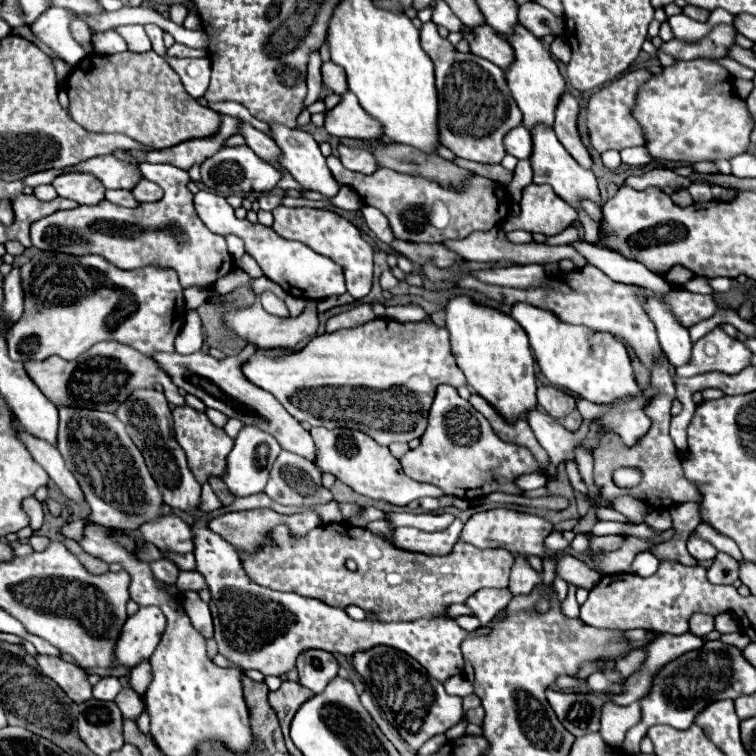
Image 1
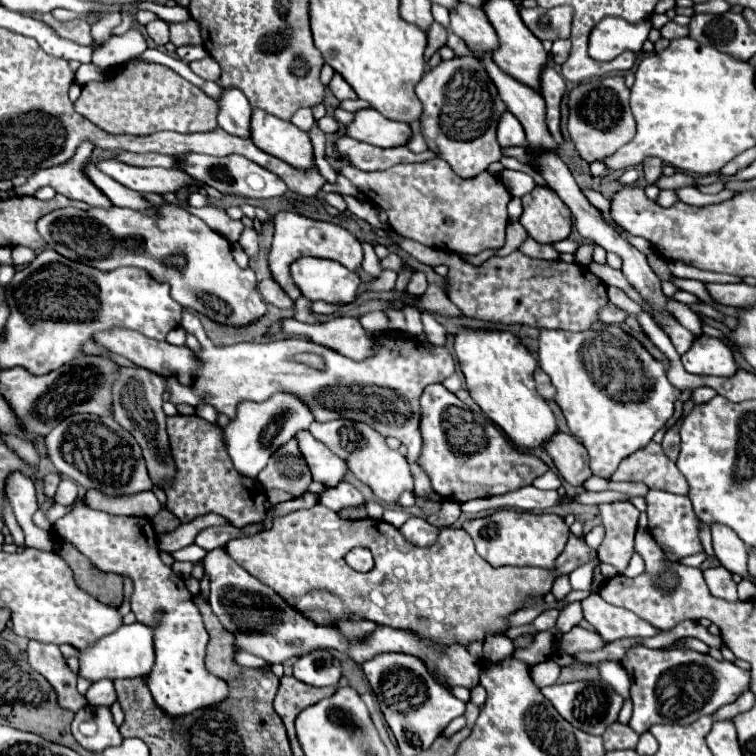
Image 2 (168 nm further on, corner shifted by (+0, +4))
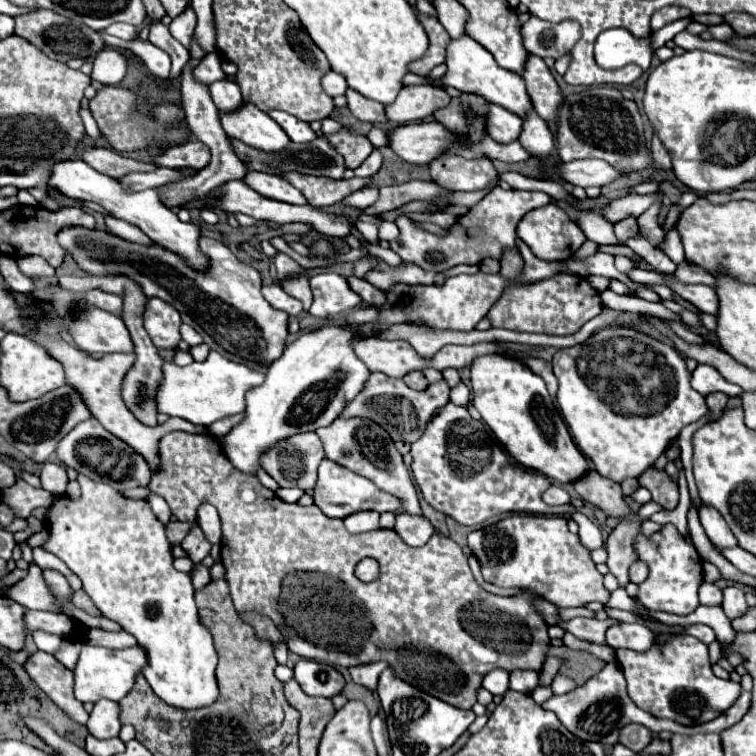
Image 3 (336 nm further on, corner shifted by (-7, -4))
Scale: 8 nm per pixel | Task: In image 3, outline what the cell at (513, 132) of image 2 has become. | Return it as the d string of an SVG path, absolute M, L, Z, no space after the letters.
M497 104L485 106L485 130L493 140L499 140L501 144L517 140L521 124L523 120L507 108L501 108Z

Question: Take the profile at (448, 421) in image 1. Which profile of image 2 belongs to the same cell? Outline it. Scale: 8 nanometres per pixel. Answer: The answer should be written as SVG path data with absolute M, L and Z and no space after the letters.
M432 384L422 398L422 452L418 456L420 468L432 480L434 492L442 498L466 502L472 498L488 498L518 490L532 484L532 480L548 470L548 466L532 452L518 450L492 420L480 422L468 414L466 404L446 390L442 384Z

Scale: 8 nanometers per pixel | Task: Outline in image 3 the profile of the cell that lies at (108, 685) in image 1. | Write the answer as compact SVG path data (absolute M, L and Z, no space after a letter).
M99 700L89 714L87 730L95 738L115 738L119 736L119 704L111 700Z

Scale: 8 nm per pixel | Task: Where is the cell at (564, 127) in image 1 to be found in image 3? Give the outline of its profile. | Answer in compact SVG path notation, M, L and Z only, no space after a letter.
M529 54L521 78L525 80L527 96L531 96L531 104L539 116L543 116L545 122L553 120L557 116L557 108L561 104L561 90L545 66L543 58Z

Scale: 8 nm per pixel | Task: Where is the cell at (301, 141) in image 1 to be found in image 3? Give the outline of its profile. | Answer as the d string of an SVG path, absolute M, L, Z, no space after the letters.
M245 102L243 108L237 108L233 112L219 112L219 120L227 136L243 140L253 148L279 152L279 148L285 148L289 144L283 128L279 128L279 124L271 120L269 114L261 112L253 104Z

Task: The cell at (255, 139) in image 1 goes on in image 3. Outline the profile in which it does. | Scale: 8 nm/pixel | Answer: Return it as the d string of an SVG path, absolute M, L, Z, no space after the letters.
M217 80L217 82L211 82L209 84L209 92L211 92L211 98L215 102L215 106L223 112L231 112L235 108L239 108L243 104L243 98L241 98L241 90L235 82L231 80Z

